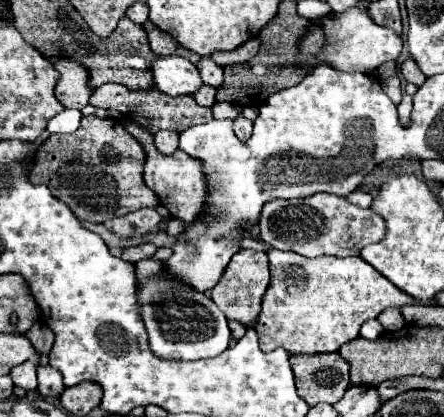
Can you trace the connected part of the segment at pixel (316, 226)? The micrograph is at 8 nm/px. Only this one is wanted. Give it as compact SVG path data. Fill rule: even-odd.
M313 194L295 200L269 200L263 206L259 218L261 238L279 250L291 250L307 258L331 254L331 256L359 256L359 250L367 244L379 242L385 234L385 222L371 208L363 210L349 204L341 196Z

